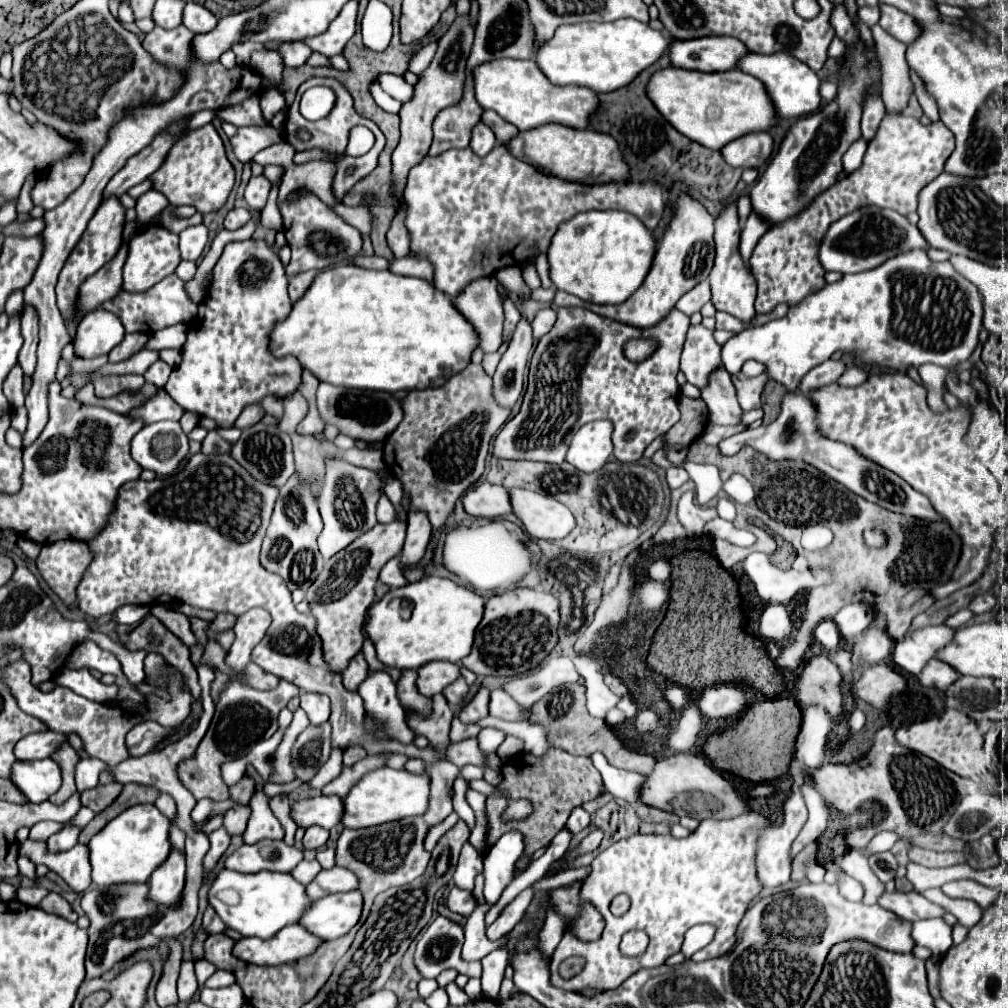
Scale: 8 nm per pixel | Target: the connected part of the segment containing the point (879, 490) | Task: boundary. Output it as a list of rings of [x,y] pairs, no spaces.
[[[788,392],[782,404],[784,404],[784,408],[774,422],[770,422],[768,426],[760,426],[760,428],[746,428],[740,434],[724,438],[720,442],[720,452],[722,454],[736,454],[742,446],[752,444],[752,448],[756,452],[764,454],[772,462],[780,462],[780,460],[806,462],[806,464],[814,466],[816,470],[820,470],[822,474],[826,474],[828,478],[842,484],[844,488],[848,488],[850,492],[862,496],[868,502],[884,506],[892,512],[898,512],[904,516],[914,516],[914,518],[924,518],[924,520],[938,520],[940,518],[934,512],[930,500],[926,500],[924,494],[916,492],[910,484],[906,484],[894,472],[868,460],[856,448],[822,436],[818,422],[816,422],[816,406],[810,400],[810,396],[794,396]]]

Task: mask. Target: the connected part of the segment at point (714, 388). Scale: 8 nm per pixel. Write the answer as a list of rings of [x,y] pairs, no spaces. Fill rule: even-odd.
[[[722,368],[722,372],[714,372],[710,376],[710,384],[702,390],[702,400],[708,406],[708,422],[720,426],[742,426],[742,414],[736,400],[736,392],[730,380],[730,374]]]

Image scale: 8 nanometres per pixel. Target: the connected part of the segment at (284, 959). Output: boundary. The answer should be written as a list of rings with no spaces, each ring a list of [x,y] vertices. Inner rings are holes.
[[[296,924],[282,928],[282,932],[274,936],[274,940],[240,938],[234,946],[234,954],[252,964],[280,966],[312,956],[318,946],[322,946],[322,938],[306,932],[304,926]]]

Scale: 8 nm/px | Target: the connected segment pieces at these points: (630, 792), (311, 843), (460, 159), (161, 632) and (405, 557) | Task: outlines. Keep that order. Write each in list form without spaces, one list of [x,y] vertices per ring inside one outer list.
[[[594,752],[590,758],[592,758],[594,766],[600,770],[602,778],[604,778],[604,788],[610,794],[624,798],[630,804],[638,804],[640,786],[642,786],[642,780],[646,780],[644,774],[632,772],[632,770],[618,770],[618,768],[610,766],[608,760],[600,752]]]
[[[310,826],[304,834],[304,848],[320,848],[324,846],[328,840],[328,830],[320,828],[320,826]]]
[[[498,142],[484,158],[480,158],[470,146],[462,150],[446,150],[436,158],[426,156],[408,174],[404,202],[404,226],[410,234],[410,256],[428,260],[434,266],[434,286],[452,298],[458,298],[462,290],[474,280],[494,276],[504,266],[524,264],[534,254],[546,254],[558,226],[578,212],[624,210],[638,216],[638,220],[650,230],[654,230],[664,216],[664,192],[654,182],[642,184],[630,180],[626,184],[602,186],[566,182],[540,172],[524,160],[518,160],[502,142]]]
[[[146,616],[130,634],[120,641],[128,650],[160,652],[172,666],[178,666],[186,676],[186,684],[192,698],[200,696],[196,666],[188,658],[188,646],[184,646],[156,616]]]
[[[408,512],[406,540],[400,554],[400,562],[404,566],[418,564],[424,558],[426,546],[430,542],[430,530],[430,522],[426,520],[426,516],[422,516],[422,512]]]

